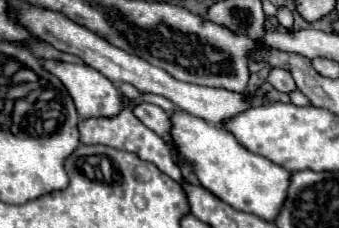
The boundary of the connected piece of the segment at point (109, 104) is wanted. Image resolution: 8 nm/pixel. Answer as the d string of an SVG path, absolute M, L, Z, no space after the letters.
M56 59L46 61L44 67L64 83L64 87L72 95L72 99L76 103L76 109L78 109L78 115L82 119L88 119L88 117L116 117L116 113L120 113L124 109L124 99L122 99L122 93L118 91L118 87L110 79L106 79L102 73L98 73L96 69L92 69L84 63L64 63L64 61L56 61Z

